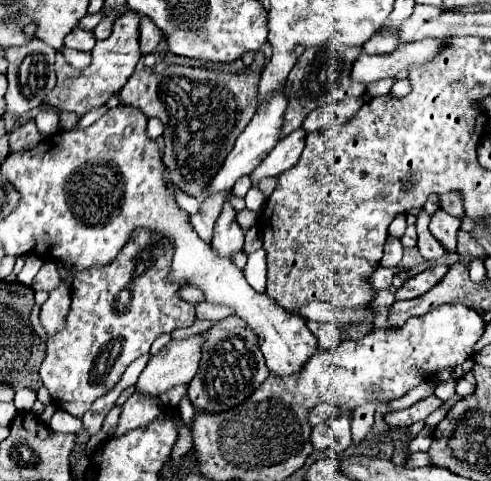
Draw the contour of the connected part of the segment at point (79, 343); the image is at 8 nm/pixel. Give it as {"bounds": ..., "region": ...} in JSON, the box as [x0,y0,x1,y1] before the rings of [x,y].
{"bounds":[40,228,194,418],"region":[[[136,228],[128,244],[120,250],[112,264],[106,264],[106,268],[88,268],[88,272],[80,272],[80,276],[72,280],[70,312],[66,316],[64,328],[48,338],[48,354],[40,368],[40,378],[58,408],[82,418],[96,398],[108,394],[118,384],[124,370],[136,358],[150,352],[152,342],[162,332],[172,332],[176,328],[186,328],[194,324],[194,306],[178,296],[182,284],[172,284],[172,280],[168,280],[168,272],[172,266],[170,248],[172,242],[166,236],[160,236],[160,232]]]}

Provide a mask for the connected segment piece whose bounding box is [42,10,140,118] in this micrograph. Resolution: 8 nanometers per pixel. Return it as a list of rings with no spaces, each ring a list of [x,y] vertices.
[[[132,10],[124,12],[124,16],[120,16],[114,22],[110,38],[96,42],[96,46],[92,50],[92,64],[84,70],[70,68],[70,64],[66,62],[62,52],[57,52],[54,70],[56,70],[58,82],[52,88],[52,92],[42,100],[42,106],[54,106],[54,108],[58,108],[58,112],[74,112],[78,118],[82,118],[84,114],[88,114],[94,108],[104,106],[112,94],[120,92],[120,86],[126,84],[126,80],[132,76],[132,72],[140,60],[138,24],[140,24],[140,16],[136,12],[132,12]]]

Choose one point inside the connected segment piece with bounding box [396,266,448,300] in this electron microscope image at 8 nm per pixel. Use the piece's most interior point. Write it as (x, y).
(421, 283)

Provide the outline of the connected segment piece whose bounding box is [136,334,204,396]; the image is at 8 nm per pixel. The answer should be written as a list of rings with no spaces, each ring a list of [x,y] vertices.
[[[194,334],[186,340],[170,340],[140,374],[136,388],[150,396],[160,396],[176,384],[188,384],[198,372],[202,356],[202,334]]]

